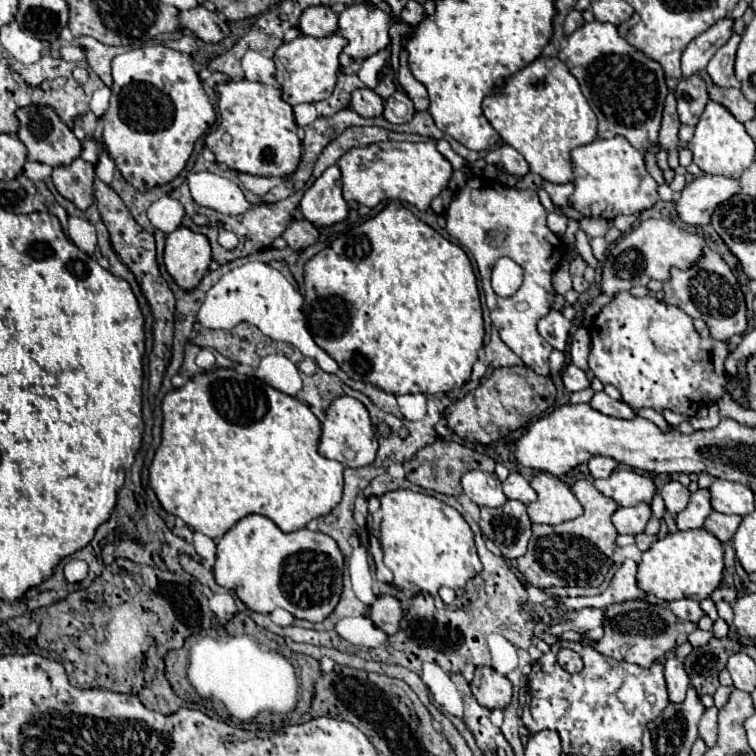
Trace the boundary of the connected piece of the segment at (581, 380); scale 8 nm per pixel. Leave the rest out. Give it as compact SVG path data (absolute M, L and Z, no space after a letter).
M567 364L563 370L563 386L567 392L579 392L583 388L589 388L589 380L581 368L575 364Z

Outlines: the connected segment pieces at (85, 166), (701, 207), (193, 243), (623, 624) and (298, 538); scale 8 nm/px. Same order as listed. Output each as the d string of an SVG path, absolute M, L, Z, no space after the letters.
M77 158L67 166L53 168L53 184L57 192L71 200L79 210L87 210L93 202L93 164Z
M701 176L681 190L675 210L681 222L699 228L709 224L711 214L719 202L729 200L739 192L739 182L725 176Z
M177 228L165 240L165 268L183 290L193 290L211 264L211 246L203 234Z
M621 602L611 604L603 612L603 638L593 644L593 648L605 656L615 660L625 660L637 664L641 668L649 668L655 660L661 660L677 648L679 644L687 642L687 634L693 632L697 624L679 620L667 606L655 602Z
M251 514L241 518L219 542L217 542L217 560L213 564L213 574L219 586L233 590L235 596L251 610L269 614L275 608L291 612L295 618L321 622L337 606L343 590L343 554L337 548L337 542L323 532L311 532L307 528L295 532L281 532L267 516Z

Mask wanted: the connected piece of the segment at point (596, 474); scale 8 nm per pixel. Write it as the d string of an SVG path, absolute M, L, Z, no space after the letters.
M595 456L587 462L591 478L609 478L609 474L617 468L617 462L607 456Z

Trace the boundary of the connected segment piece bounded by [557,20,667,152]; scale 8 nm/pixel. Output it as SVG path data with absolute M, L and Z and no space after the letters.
M597 20L583 22L583 26L567 38L563 48L557 52L557 58L567 64L569 72L581 84L581 90L599 120L599 138L623 136L639 152L659 144L657 132L667 96L663 70L657 62L645 58L639 50L627 44L627 40L617 34L613 24Z

